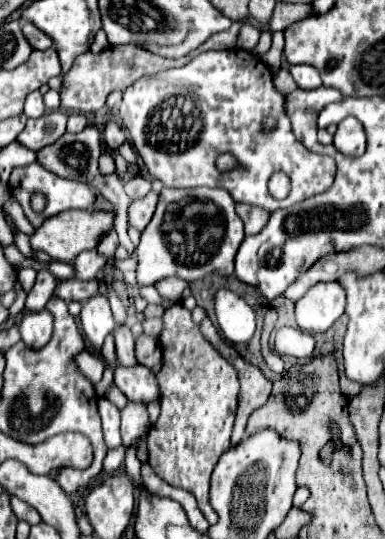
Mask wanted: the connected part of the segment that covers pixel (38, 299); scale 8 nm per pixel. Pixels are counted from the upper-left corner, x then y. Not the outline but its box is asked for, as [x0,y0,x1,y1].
[25,271,57,311]

